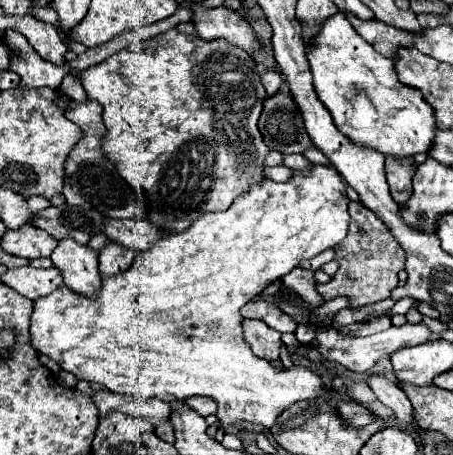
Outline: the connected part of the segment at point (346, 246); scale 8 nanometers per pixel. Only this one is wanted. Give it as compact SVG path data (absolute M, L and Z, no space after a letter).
M351 201L349 203L349 215L351 215L351 221L349 221L347 237L335 247L335 261L339 263L339 271L331 277L329 283L317 285L317 291L321 293L321 297L325 301L335 299L335 297L347 297L349 299L349 309L361 309L365 305L371 305L371 303L377 303L377 301L383 301L383 299L391 297L391 291L399 283L397 273L401 269L405 269L405 253L403 253L401 245L391 237L391 231L387 229L387 225L383 225L383 221L379 221L359 201Z

